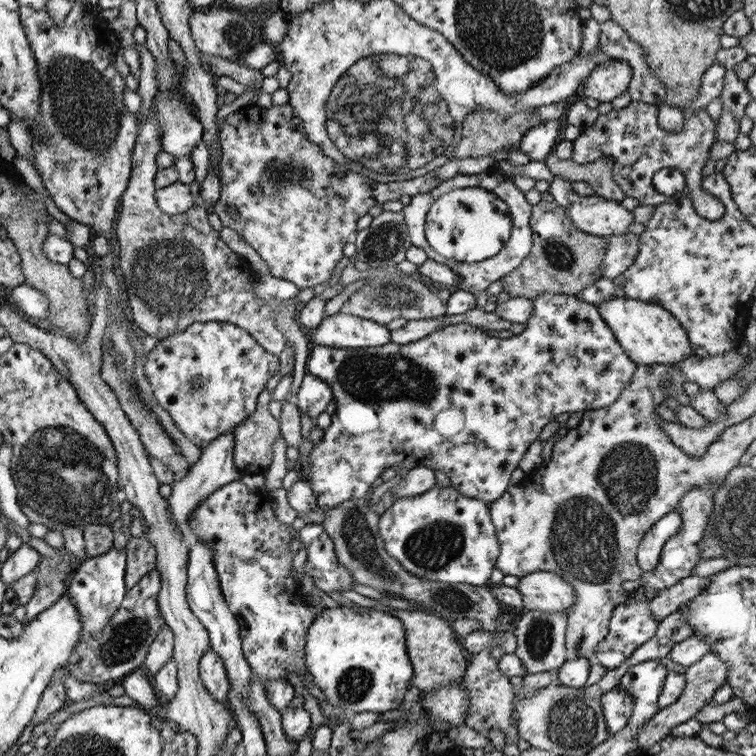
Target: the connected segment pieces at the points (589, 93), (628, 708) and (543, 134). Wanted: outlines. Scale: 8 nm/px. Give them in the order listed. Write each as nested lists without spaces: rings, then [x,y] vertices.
[[[604,59],[585,79],[583,98],[595,98],[599,103],[610,102],[626,92],[631,77],[631,67],[625,61]]]
[[[615,688],[601,696],[600,706],[607,733],[614,735],[627,725],[633,709],[633,702],[625,692]]]
[[[557,119],[543,121],[537,126],[529,128],[519,144],[517,150],[525,153],[531,161],[543,161],[555,145],[555,138],[559,136],[559,122]]]

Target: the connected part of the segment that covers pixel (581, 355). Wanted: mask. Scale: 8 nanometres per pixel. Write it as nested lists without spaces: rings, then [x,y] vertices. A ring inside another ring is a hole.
[[[543,293],[533,297],[533,313],[524,323],[525,328],[520,334],[507,339],[491,338],[485,330],[469,324],[447,325],[438,332],[429,334],[426,338],[413,341],[409,344],[395,344],[389,342],[381,346],[363,348],[333,348],[325,345],[313,345],[305,362],[305,372],[324,380],[331,388],[335,399],[334,414],[330,416],[330,425],[323,429],[323,438],[313,446],[307,455],[309,483],[314,496],[317,498],[318,510],[333,508],[345,500],[362,498],[377,480],[391,466],[401,466],[409,471],[416,467],[426,467],[430,470],[439,470],[450,480],[450,486],[463,496],[477,498],[487,504],[492,503],[506,492],[509,485],[509,475],[518,468],[518,462],[531,442],[537,439],[545,424],[556,420],[559,414],[568,412],[575,414],[584,410],[593,410],[608,407],[629,385],[631,375],[636,364],[621,350],[615,341],[613,332],[605,325],[599,316],[597,306],[582,301],[576,295],[561,293]]]

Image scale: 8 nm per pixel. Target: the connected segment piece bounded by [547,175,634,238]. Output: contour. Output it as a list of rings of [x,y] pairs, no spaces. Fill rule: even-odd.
[[[554,176],[549,181],[548,194],[555,205],[564,210],[572,226],[580,232],[592,236],[619,236],[627,232],[627,228],[632,224],[633,218],[629,211],[622,208],[619,203],[605,200],[597,195],[580,196],[576,194],[569,182],[562,180],[561,176]]]

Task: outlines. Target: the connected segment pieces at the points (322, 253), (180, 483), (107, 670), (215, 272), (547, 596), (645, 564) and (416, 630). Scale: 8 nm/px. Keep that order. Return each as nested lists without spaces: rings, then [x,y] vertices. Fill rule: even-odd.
[[[288,103],[271,105],[264,108],[248,104],[237,111],[227,114],[218,130],[220,144],[219,158],[219,200],[213,204],[213,213],[219,217],[224,229],[235,231],[261,257],[269,268],[271,275],[293,283],[300,289],[313,288],[329,278],[329,273],[341,261],[343,246],[356,234],[356,222],[364,216],[369,208],[382,205],[385,202],[396,201],[405,195],[413,197],[434,190],[442,181],[453,178],[457,174],[477,174],[492,171],[496,166],[497,157],[481,156],[469,158],[452,158],[444,160],[443,166],[426,172],[424,175],[403,182],[379,184],[370,179],[364,179],[352,167],[333,162],[321,154],[321,148],[305,140],[301,120]],[[259,187],[261,197],[251,196],[249,189]],[[224,207],[237,209],[239,218],[231,219],[224,212]]]
[[[233,432],[217,436],[205,448],[201,448],[200,456],[197,462],[190,467],[189,473],[185,474],[182,479],[170,484],[171,493],[166,498],[167,510],[169,510],[169,516],[173,520],[173,526],[177,526],[177,530],[181,534],[189,532],[189,512],[193,512],[193,508],[197,508],[197,504],[201,500],[205,500],[205,496],[209,496],[213,490],[221,488],[222,485],[240,480],[241,475],[232,464],[232,452]]]
[[[153,568],[144,574],[135,586],[126,589],[119,607],[95,637],[74,646],[74,656],[70,661],[79,662],[81,682],[93,684],[109,682],[118,677],[128,676],[133,670],[138,669],[149,645],[165,624],[165,621],[157,618],[159,612],[155,598],[159,588],[161,577]]]
[[[150,116],[149,120],[141,125],[133,150],[131,150],[131,174],[129,185],[121,196],[118,206],[118,215],[114,230],[115,242],[119,245],[119,268],[123,275],[123,284],[127,296],[127,304],[131,311],[131,323],[138,331],[158,337],[159,340],[182,332],[187,326],[197,322],[229,322],[244,329],[268,353],[279,355],[286,346],[283,336],[273,326],[275,310],[281,306],[285,299],[267,299],[263,301],[259,295],[253,293],[251,280],[254,273],[246,264],[241,263],[241,258],[219,238],[218,232],[212,230],[206,220],[206,212],[198,203],[195,208],[189,208],[181,215],[166,216],[155,205],[153,180],[158,168],[155,165],[155,156],[161,152],[161,127],[157,127],[157,117]]]
[[[537,571],[522,576],[516,589],[528,611],[559,612],[575,600],[575,592],[568,582],[553,572]]]
[[[673,511],[664,514],[652,527],[649,527],[645,535],[641,537],[636,550],[637,564],[642,572],[647,572],[657,564],[663,544],[677,532],[680,526],[681,516],[677,514],[677,511]]]
[[[395,609],[389,614],[401,620],[403,624],[405,648],[413,670],[411,686],[419,689],[421,693],[427,693],[438,690],[444,684],[463,679],[467,661],[461,655],[461,641],[452,632],[448,621],[422,609],[410,611]]]

